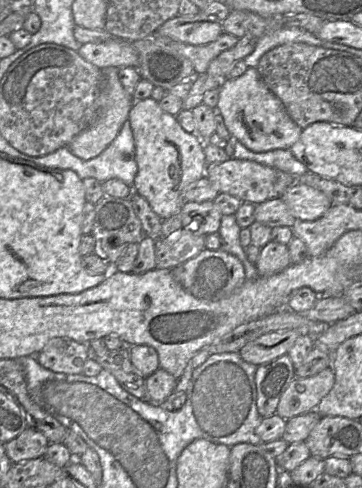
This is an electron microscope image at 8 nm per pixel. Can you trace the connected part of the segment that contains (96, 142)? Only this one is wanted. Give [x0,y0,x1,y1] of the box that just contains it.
[67,67,134,160]

